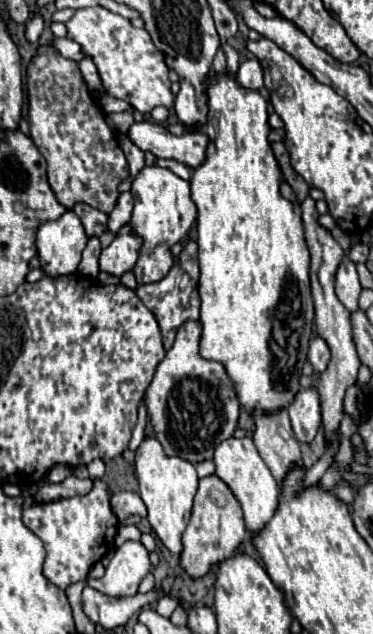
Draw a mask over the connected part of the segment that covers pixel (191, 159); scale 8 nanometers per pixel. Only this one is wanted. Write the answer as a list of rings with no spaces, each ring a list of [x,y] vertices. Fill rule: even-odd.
[[[151,121],[133,123],[127,135],[141,151],[151,151],[159,159],[175,159],[193,169],[205,161],[205,145],[209,145],[209,137],[203,133],[183,133],[175,137],[163,125]]]

